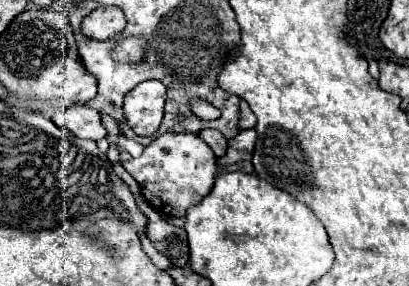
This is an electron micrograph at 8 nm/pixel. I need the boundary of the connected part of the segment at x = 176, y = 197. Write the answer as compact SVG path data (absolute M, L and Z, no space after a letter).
M189 132L157 136L149 146L145 146L139 158L121 164L137 180L145 200L165 216L185 216L189 206L201 202L209 194L217 174L217 158L213 150L199 138L199 134Z

